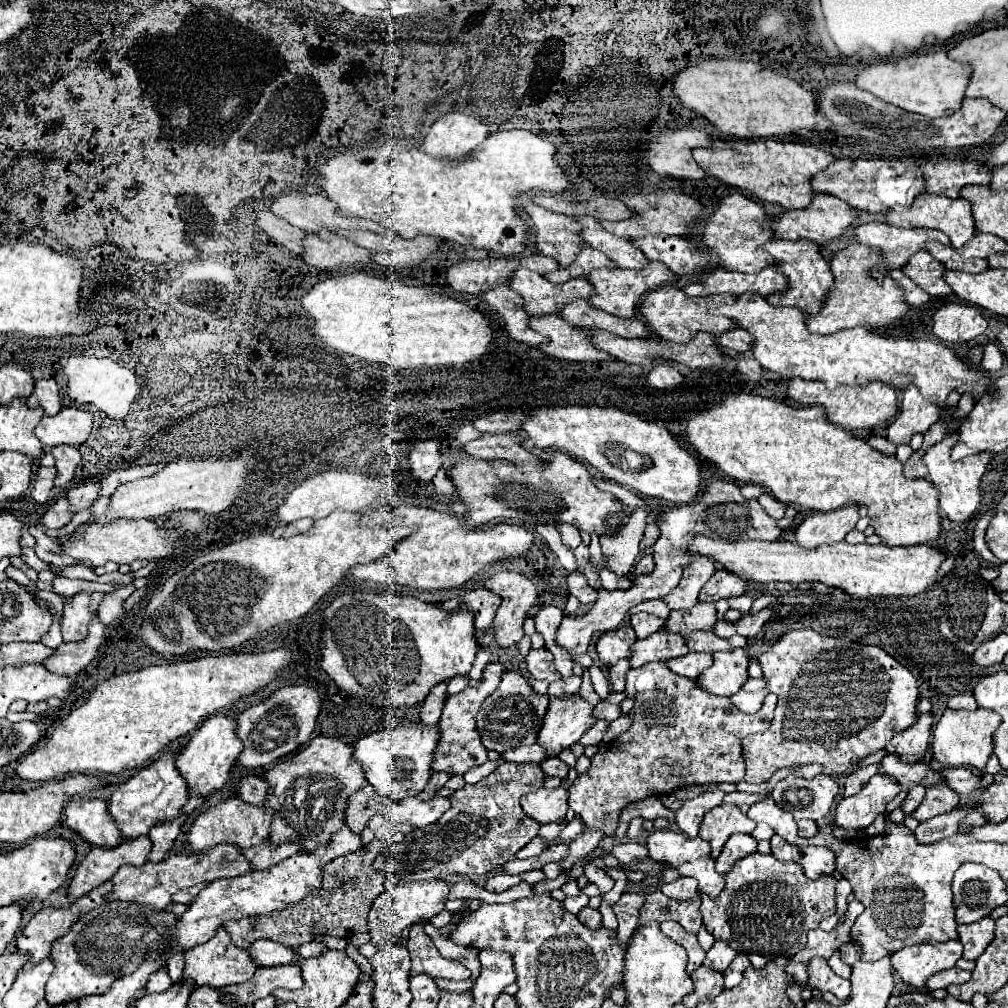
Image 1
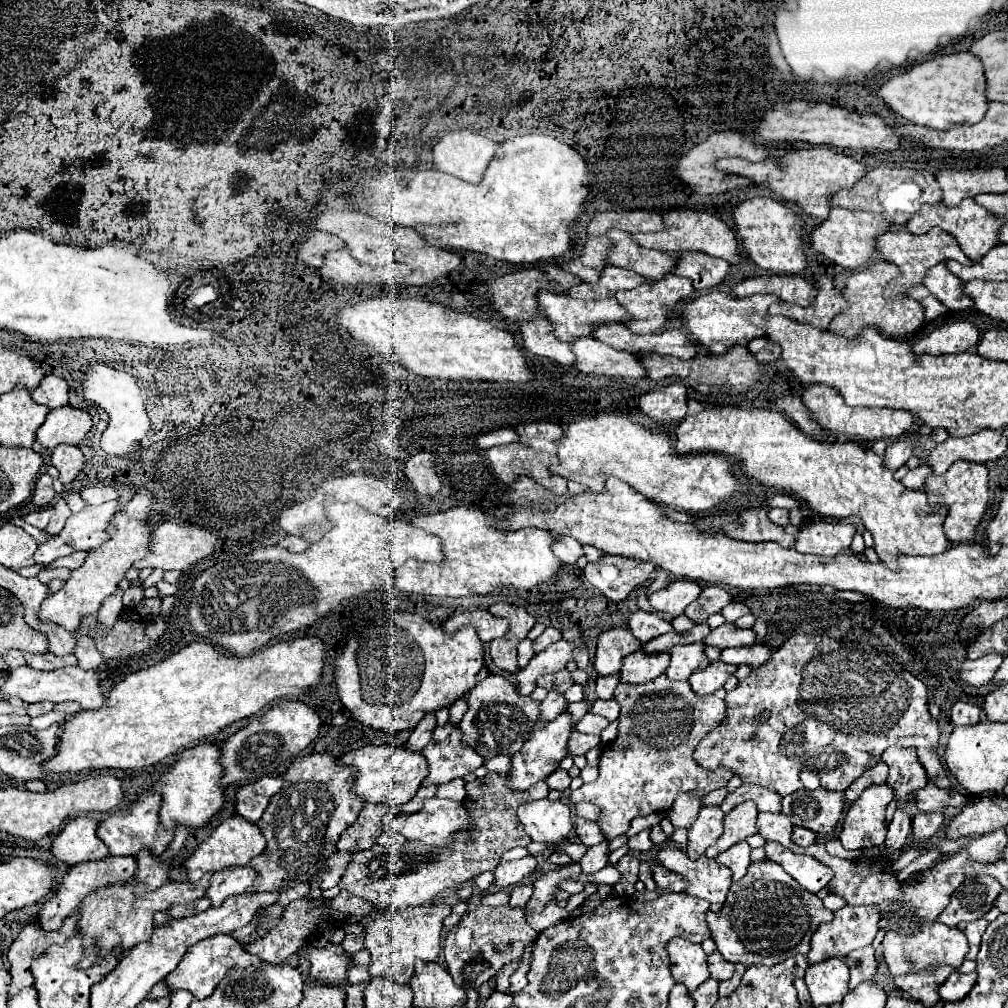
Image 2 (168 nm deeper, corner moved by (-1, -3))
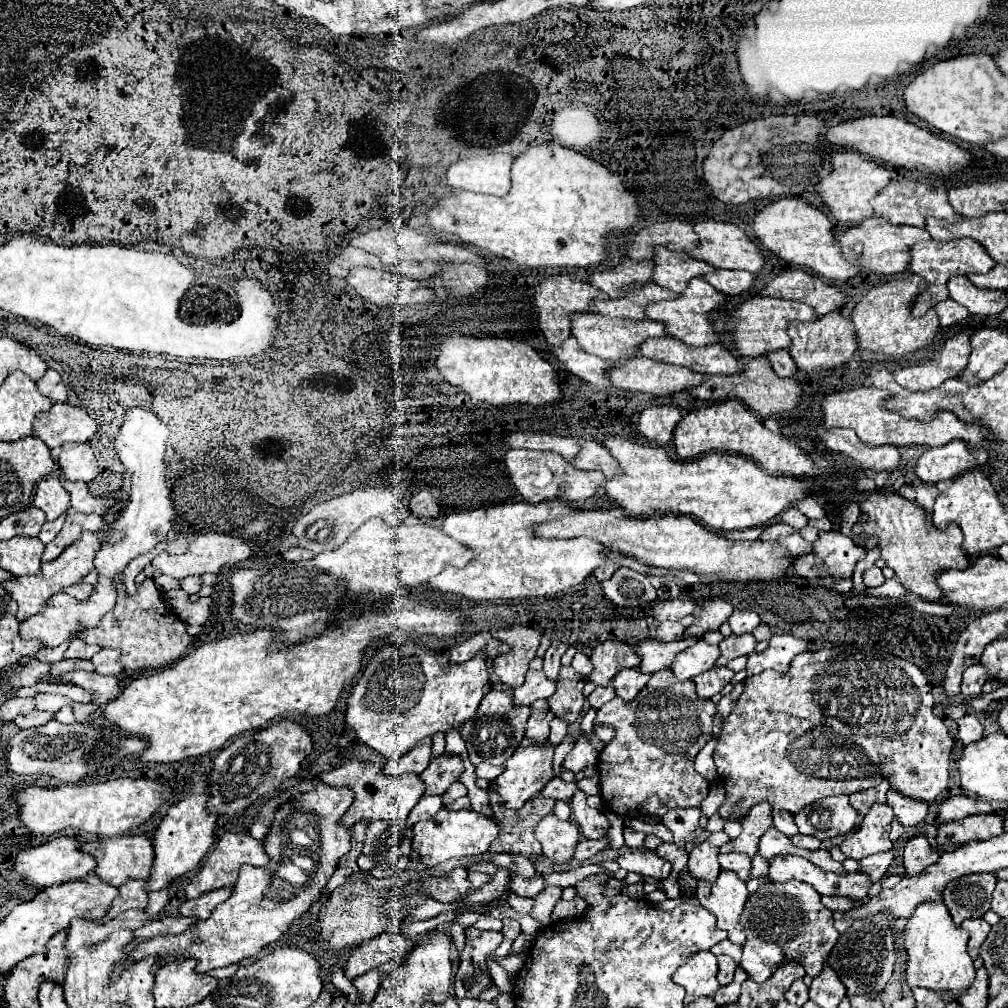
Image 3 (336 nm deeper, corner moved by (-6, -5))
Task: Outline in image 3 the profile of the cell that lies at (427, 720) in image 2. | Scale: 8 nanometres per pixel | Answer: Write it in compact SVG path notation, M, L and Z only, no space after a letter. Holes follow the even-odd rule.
M424 739L412 751L408 751L406 757L388 761L384 767L384 773L392 775L392 777L404 775L404 773L418 773L420 775L428 767L430 759L432 759L432 739Z

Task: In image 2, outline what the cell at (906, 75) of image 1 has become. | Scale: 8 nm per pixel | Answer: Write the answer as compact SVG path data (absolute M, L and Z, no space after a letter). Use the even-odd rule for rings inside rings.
M967 51L955 55L939 55L915 65L901 75L895 75L879 89L879 97L903 119L929 129L947 131L957 125L975 125L983 119L989 103L989 99L985 99L985 85L987 79L981 59Z

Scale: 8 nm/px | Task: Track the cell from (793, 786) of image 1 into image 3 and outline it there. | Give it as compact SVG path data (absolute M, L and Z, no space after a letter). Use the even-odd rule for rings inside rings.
M846 795L824 797L794 813L794 823L802 835L812 835L820 841L832 839L854 829L858 813L850 807Z

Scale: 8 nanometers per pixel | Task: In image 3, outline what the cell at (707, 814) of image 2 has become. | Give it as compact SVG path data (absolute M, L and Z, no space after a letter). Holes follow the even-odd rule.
M716 831L710 833L710 837L696 845L690 851L690 859L688 859L688 871L692 873L692 877L696 879L716 879L720 873L720 863L718 863L718 849L720 845L728 843L730 837L724 831Z

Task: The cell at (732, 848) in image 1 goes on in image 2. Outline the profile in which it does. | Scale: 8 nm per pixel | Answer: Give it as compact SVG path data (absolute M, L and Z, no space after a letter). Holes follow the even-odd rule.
M743 841L743 843L737 843L735 847L729 847L723 855L717 855L715 859L723 865L727 865L731 871L733 871L733 881L739 881L745 873L747 873L747 867L749 867L749 845Z

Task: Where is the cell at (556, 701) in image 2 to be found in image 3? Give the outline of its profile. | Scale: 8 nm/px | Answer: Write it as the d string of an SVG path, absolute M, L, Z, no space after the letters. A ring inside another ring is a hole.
M532 709L532 715L526 725L526 737L534 743L544 743L550 735L550 721L554 719L552 711L540 711Z

